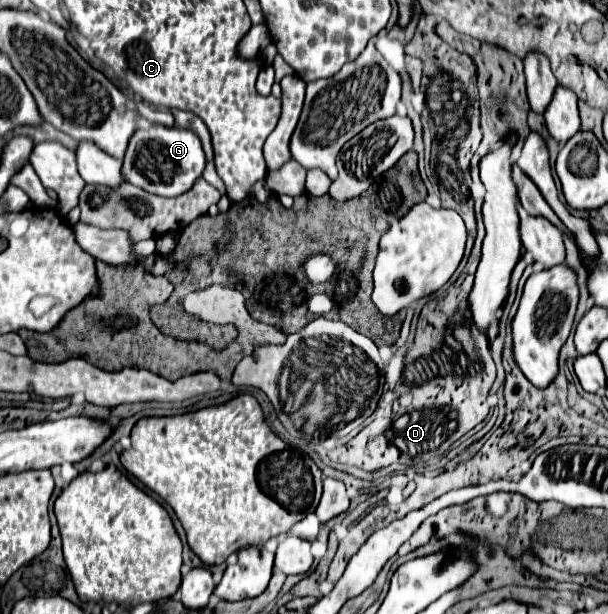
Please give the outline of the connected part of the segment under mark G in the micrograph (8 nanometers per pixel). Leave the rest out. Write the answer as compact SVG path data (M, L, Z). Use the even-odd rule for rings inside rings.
M153 124L149 130L137 130L129 142L123 160L123 172L127 182L143 188L149 194L167 198L187 192L195 184L195 180L203 174L203 168L205 168L205 152L201 148L199 136L191 128L175 128L175 126L167 128L159 124Z

